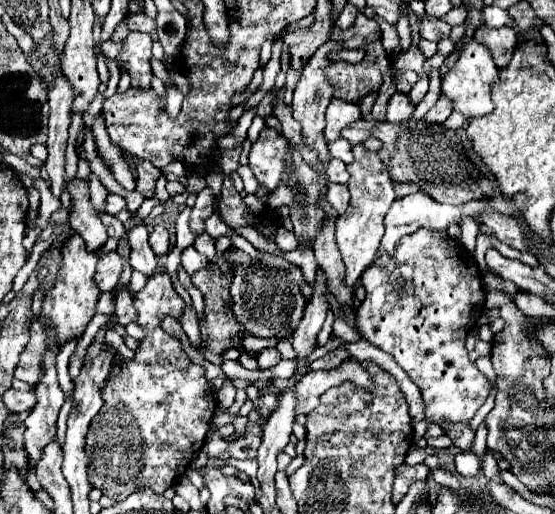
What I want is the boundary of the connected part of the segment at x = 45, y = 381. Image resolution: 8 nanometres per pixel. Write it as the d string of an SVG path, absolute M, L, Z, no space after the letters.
M48 351L46 353L46 363L44 363L44 375L38 387L34 389L36 393L36 407L24 421L26 433L24 433L24 451L28 457L36 463L42 457L42 449L54 439L56 435L56 419L58 411L64 403L62 389L56 379L56 355L58 351Z

